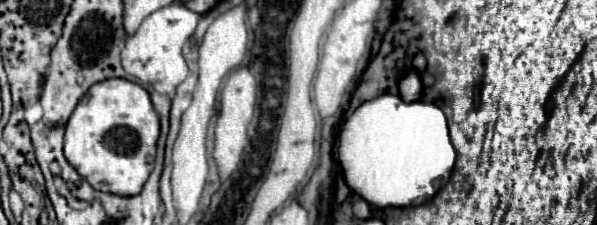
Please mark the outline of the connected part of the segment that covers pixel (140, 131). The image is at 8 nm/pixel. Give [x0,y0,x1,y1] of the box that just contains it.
[63,78,159,196]

